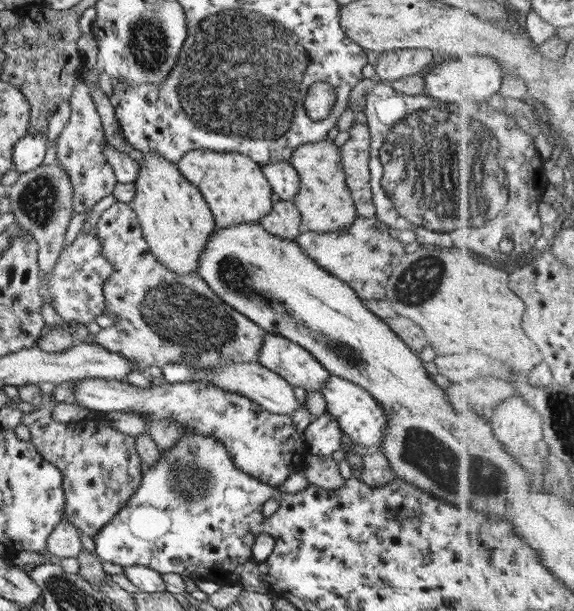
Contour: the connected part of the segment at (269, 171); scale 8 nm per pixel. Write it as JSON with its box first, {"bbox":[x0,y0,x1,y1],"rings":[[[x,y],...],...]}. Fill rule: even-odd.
{"bbox":[260,163,299,200],"rings":[[[271,163],[260,167],[270,190],[277,193],[280,200],[291,200],[299,187],[297,173],[289,163]]]}

